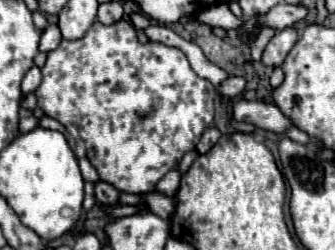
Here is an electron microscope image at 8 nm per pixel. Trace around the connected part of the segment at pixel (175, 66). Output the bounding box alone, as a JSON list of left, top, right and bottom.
[35,20,217,194]

